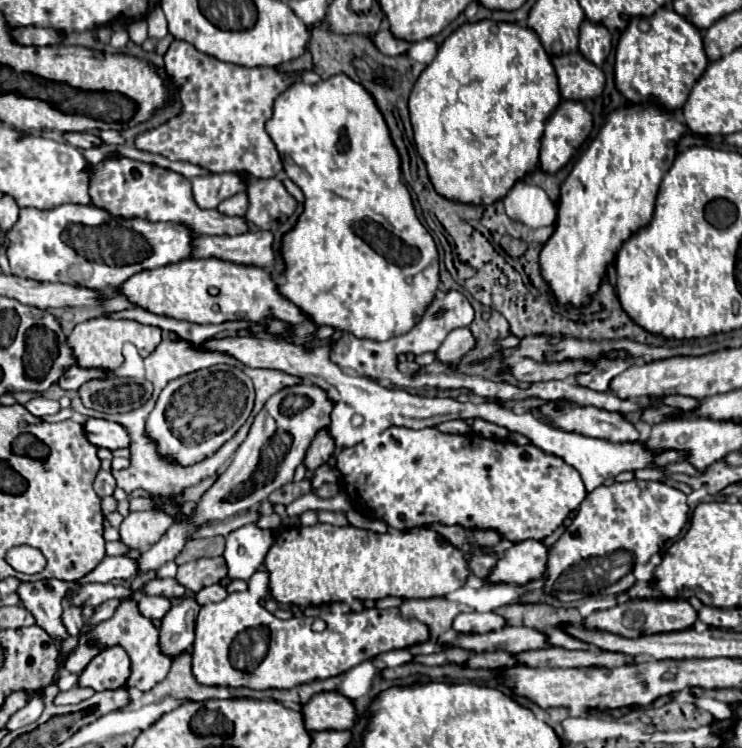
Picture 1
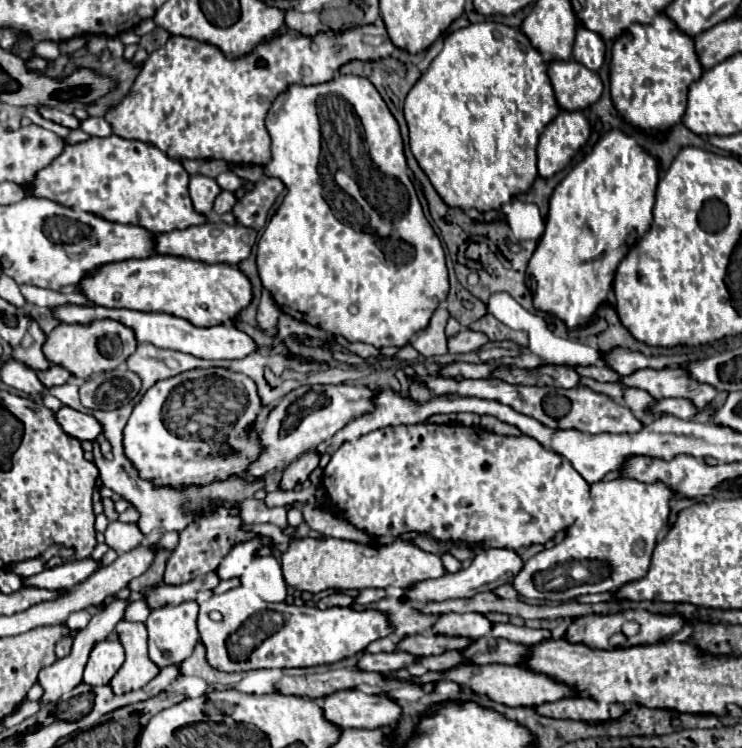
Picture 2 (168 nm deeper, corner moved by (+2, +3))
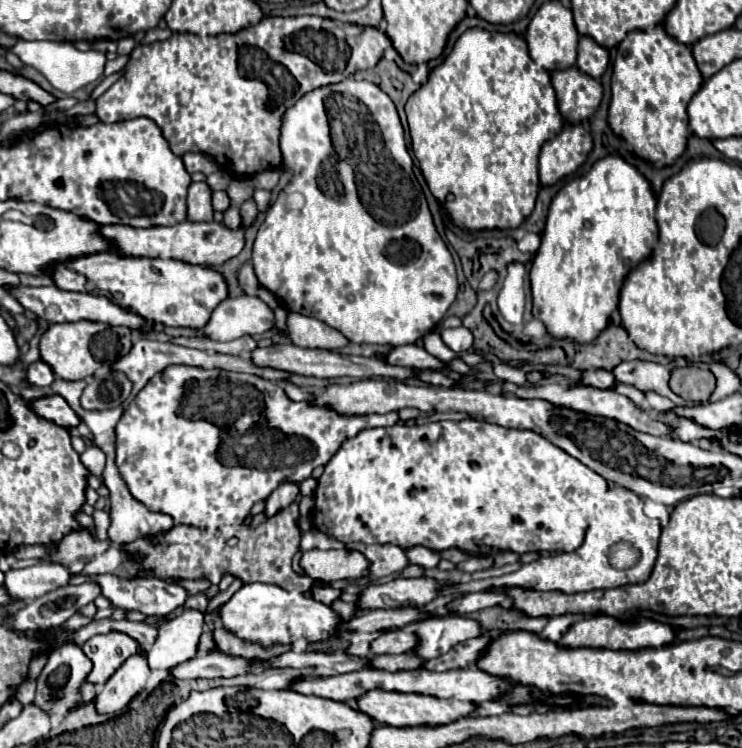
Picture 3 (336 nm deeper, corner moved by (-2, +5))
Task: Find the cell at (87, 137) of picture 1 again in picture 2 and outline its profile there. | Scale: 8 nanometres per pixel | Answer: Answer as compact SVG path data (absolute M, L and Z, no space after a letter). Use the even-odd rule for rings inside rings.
M37 107L37 111L39 111L45 119L51 119L51 121L55 121L55 123L59 123L59 125L69 127L69 129L77 129L77 127L79 127L79 119L77 119L77 117L67 115L67 113L63 113L63 111L55 109L55 107Z

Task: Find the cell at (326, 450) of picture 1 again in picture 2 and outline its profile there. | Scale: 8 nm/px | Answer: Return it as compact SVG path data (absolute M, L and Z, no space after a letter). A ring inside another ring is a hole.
M309 451L305 455L301 455L299 459L295 459L295 463L289 463L283 469L283 477L279 481L279 489L293 489L297 483L303 483L309 479L311 471L317 467L319 463L319 455L315 451Z

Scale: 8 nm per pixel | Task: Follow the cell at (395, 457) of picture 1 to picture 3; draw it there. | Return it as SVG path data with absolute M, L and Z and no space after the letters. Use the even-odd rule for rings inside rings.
M465 419L465 421L427 421L421 425L393 425L393 427L379 427L379 429L365 429L357 437L347 439L341 449L331 457L331 461L325 465L325 471L319 479L319 485L315 489L315 513L313 521L315 527L329 537L349 543L349 541L363 541L363 543L391 543L399 547L413 547L423 545L433 551L443 551L449 547L457 547L469 555L493 555L497 551L515 551L515 553L527 553L527 551L575 551L585 537L585 531L589 527L591 507L595 501L607 491L607 481L579 463L575 457L567 455L563 449L555 447L545 437L533 433L533 431L519 431L519 429L505 429L501 425L491 425L477 419Z

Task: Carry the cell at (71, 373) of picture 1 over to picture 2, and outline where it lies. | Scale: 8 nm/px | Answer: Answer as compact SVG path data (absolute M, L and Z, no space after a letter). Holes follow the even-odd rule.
M51 365L47 371L37 371L37 377L39 381L43 383L43 387L53 387L53 385L63 385L69 381L71 373L67 373L63 367L59 365Z

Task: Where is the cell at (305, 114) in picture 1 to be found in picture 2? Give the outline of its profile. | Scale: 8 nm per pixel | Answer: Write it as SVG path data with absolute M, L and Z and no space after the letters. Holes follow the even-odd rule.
M341 75L341 77L327 81L327 83L321 83L321 85L311 85L311 87L291 85L287 91L283 91L275 99L265 123L267 123L267 131L271 135L271 141L273 141L273 145L271 145L273 157L265 165L265 169L267 169L265 177L281 179L287 187L287 193L283 197L283 203L279 205L275 215L269 219L263 235L257 241L257 259L255 261L257 261L257 271L259 271L263 287L273 295L275 303L279 305L279 309L283 313L287 313L299 321L305 321L309 325L315 325L327 333L341 335L347 341L363 341L363 343L375 345L377 349L407 345L415 333L423 331L429 325L429 319L435 313L435 309L439 307L439 303L447 299L449 277L447 277L447 265L445 265L445 253L443 253L441 241L423 215L423 209L417 199L415 187L411 183L409 167L407 167L407 161L403 155L403 139L399 133L399 125L397 125L395 117L391 115L387 103L379 95L379 91L371 85L369 79L355 77L355 75ZM319 123L321 123L321 127L319 127ZM317 167L319 167L319 171L317 171ZM319 173L323 177L325 187L319 183ZM331 187L335 187L337 193L331 193ZM353 201L361 209L353 209Z

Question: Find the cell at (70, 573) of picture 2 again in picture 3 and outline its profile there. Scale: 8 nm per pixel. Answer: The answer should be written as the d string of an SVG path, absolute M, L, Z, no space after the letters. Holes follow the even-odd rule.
M37 563L27 569L13 569L5 573L5 589L11 597L19 597L21 601L31 601L41 597L53 589L67 585L71 579L69 567L61 563Z

